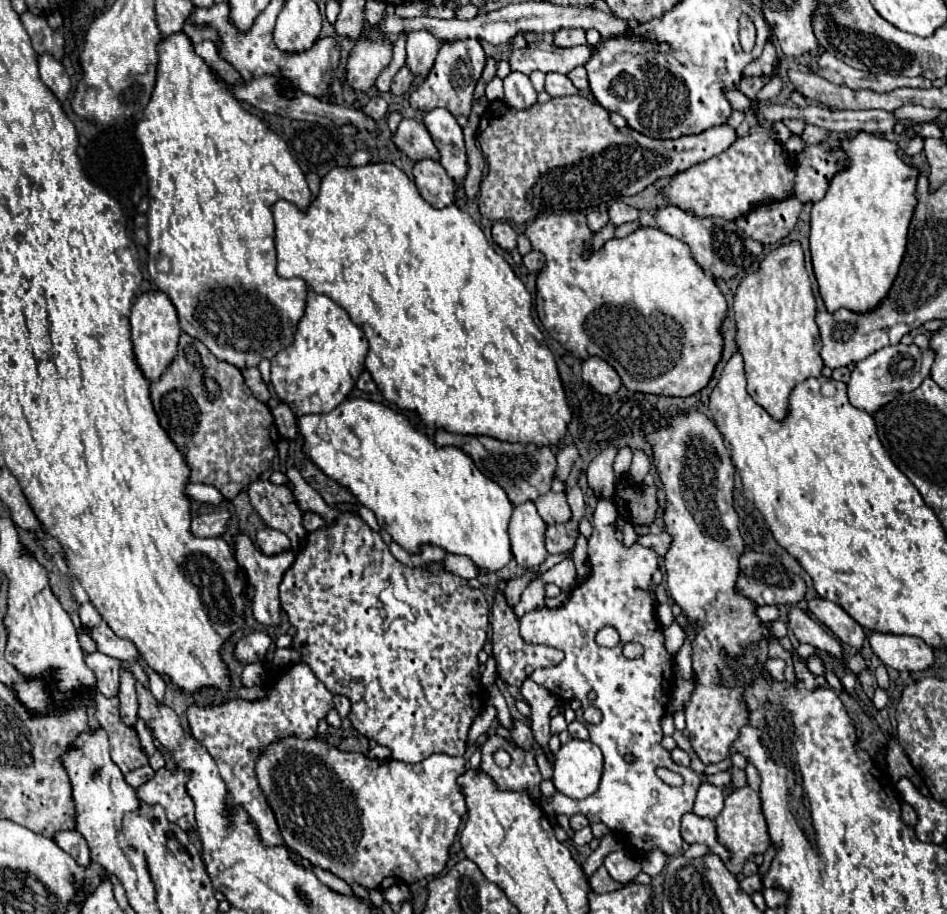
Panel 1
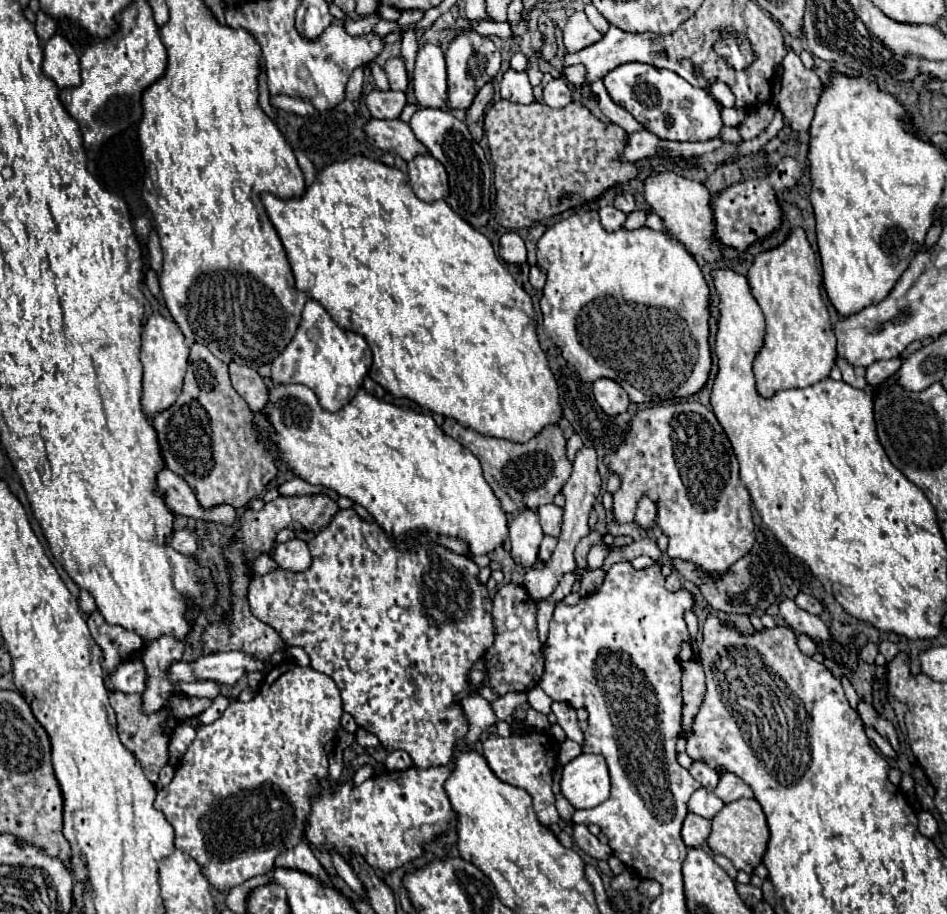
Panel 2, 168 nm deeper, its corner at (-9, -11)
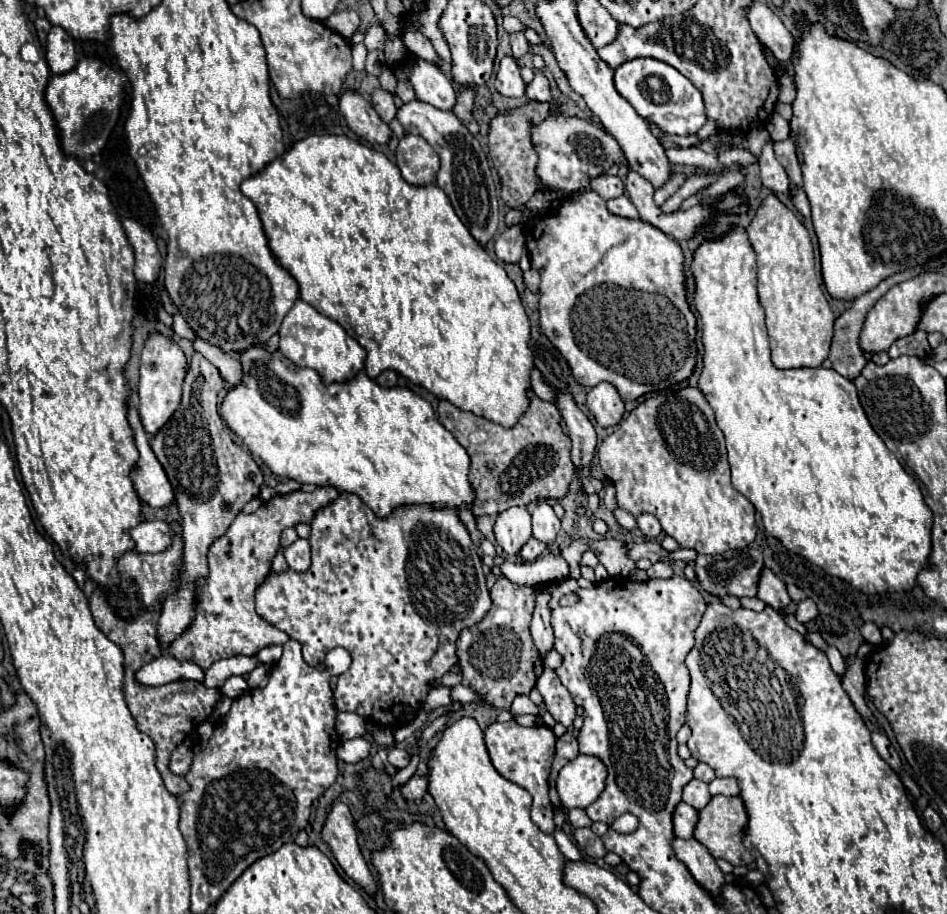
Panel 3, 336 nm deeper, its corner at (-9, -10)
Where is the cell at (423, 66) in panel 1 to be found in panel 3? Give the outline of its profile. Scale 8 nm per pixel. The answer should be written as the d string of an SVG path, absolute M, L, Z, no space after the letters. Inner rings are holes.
M410 57L408 69L410 69L410 83L414 85L416 91L416 99L430 103L432 107L442 111L450 111L454 107L456 91L440 67L420 57Z

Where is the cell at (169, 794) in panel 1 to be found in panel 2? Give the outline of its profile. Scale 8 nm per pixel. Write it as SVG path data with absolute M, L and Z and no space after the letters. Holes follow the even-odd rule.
M280 664L276 668L272 668L264 680L260 690L256 692L256 698L250 702L234 702L230 704L222 716L218 720L214 720L212 724L200 724L198 716L186 718L184 724L190 724L196 730L196 738L194 742L188 746L186 754L182 756L176 774L172 778L172 782L158 790L158 796L154 800L154 808L160 810L166 820L172 824L174 828L174 844L184 850L186 854L190 854L200 866L204 876L208 878L210 886L218 888L218 890L226 890L226 888L234 888L242 882L246 882L248 878L256 876L256 874L266 874L272 870L276 856L280 856L284 850L294 848L304 834L304 822L306 816L310 814L310 798L318 794L318 780L324 778L328 774L328 754L334 750L334 740L336 740L336 730L340 726L340 716L342 716L342 698L340 692L336 688L336 684L332 682L332 678L328 678L326 674L318 674L316 670L312 670L310 666L298 666L298 664Z

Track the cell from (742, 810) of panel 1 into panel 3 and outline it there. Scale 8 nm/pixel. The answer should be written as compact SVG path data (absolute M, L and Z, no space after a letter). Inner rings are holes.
M714 795L704 809L698 811L698 823L694 827L694 837L706 845L712 853L712 857L726 859L732 865L748 865L752 863L750 851L742 843L742 829L746 827L746 811L744 803L740 797L724 797L724 795Z

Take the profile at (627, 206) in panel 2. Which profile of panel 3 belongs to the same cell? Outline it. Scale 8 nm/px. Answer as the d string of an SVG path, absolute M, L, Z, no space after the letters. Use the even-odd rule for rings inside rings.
M600 175L582 191L588 189L596 191L602 199L614 199L614 197L620 197L624 193L624 183L616 175Z

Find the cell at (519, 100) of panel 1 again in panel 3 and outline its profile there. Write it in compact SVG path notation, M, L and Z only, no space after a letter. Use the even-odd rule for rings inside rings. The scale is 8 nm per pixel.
M504 57L500 61L500 69L496 73L496 89L506 97L522 97L524 95L524 81L520 77L520 67L514 57Z

